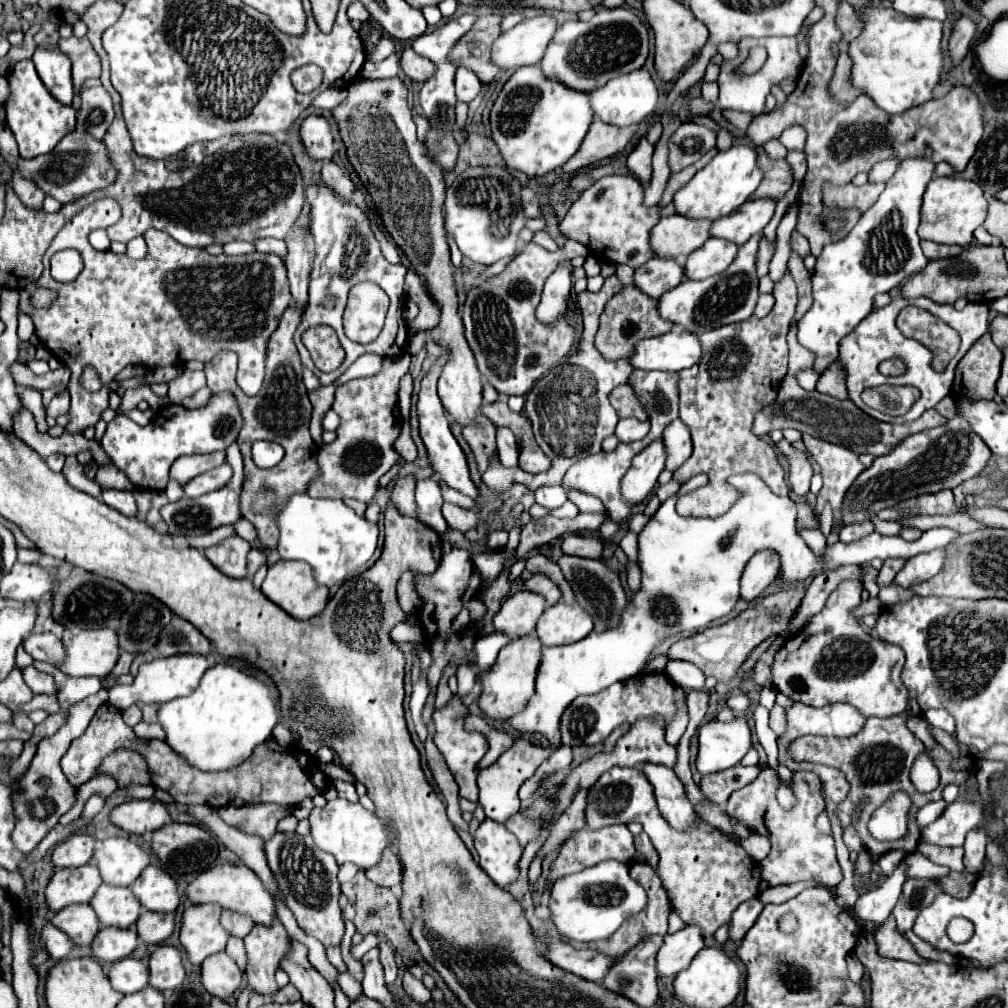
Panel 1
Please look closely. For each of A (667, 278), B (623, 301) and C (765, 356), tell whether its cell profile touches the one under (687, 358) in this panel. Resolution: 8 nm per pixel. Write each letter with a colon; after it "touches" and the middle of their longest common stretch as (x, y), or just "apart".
A: apart
B: touches (650, 337)
C: touches (699, 358)

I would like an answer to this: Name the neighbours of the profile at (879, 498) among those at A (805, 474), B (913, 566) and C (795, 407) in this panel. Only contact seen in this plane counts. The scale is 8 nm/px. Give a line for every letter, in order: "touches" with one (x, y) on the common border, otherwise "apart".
A: apart
B: apart
C: touches (911, 435)

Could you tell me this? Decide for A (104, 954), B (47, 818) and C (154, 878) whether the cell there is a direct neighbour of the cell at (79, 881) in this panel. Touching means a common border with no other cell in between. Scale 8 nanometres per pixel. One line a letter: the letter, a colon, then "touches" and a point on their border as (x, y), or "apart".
A: apart
B: apart
C: apart

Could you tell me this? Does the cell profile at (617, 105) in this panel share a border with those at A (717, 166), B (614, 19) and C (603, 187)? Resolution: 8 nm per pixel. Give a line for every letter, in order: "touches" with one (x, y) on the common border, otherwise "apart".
A: apart
B: touches (615, 77)
C: apart

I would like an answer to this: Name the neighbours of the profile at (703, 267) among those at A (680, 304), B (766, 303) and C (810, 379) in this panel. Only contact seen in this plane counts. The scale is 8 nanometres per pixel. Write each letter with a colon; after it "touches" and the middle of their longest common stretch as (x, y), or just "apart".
A: touches (716, 273)
B: apart
C: apart

